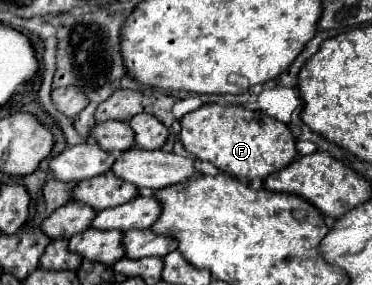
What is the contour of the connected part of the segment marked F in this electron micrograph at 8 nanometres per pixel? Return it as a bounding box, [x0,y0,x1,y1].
[179,104,297,182]

